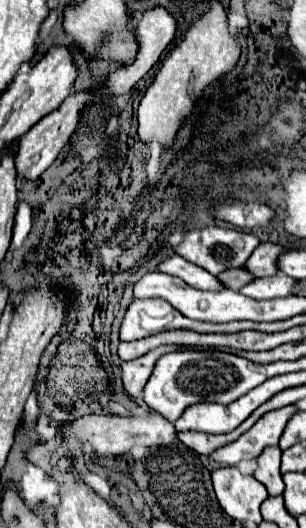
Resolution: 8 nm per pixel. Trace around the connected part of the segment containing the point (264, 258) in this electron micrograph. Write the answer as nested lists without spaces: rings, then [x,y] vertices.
[[[263,242],[257,246],[257,250],[251,254],[249,262],[245,264],[245,268],[257,276],[257,278],[263,278],[263,276],[273,276],[279,272],[279,258],[287,252],[285,246],[281,244],[273,244],[273,242]]]

